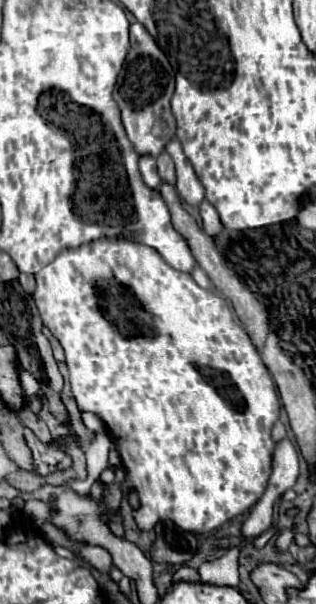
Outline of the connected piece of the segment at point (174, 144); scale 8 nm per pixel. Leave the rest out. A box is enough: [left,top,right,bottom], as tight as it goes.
[166,138,204,206]

